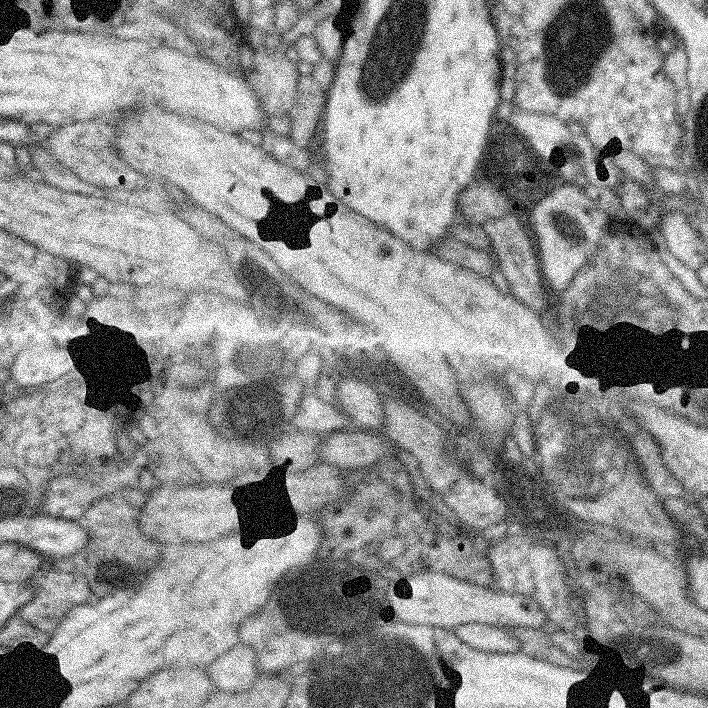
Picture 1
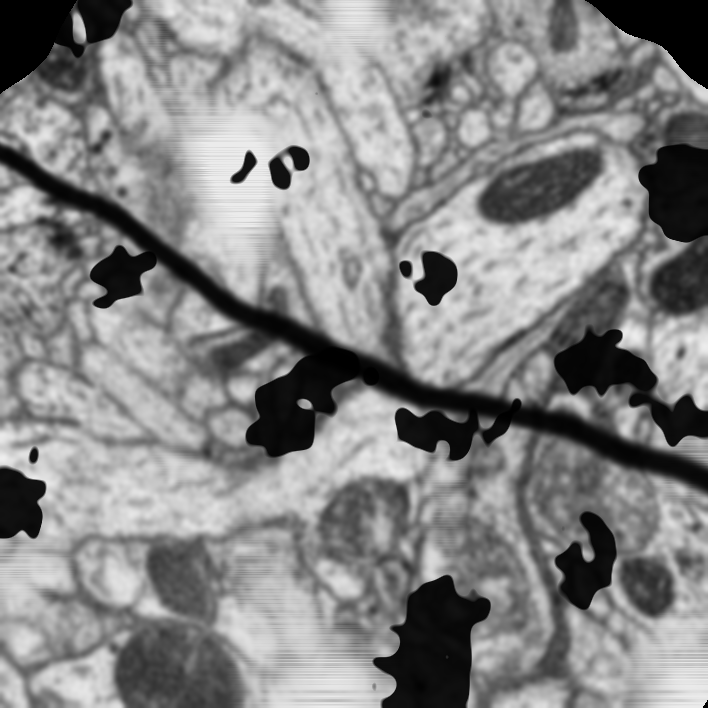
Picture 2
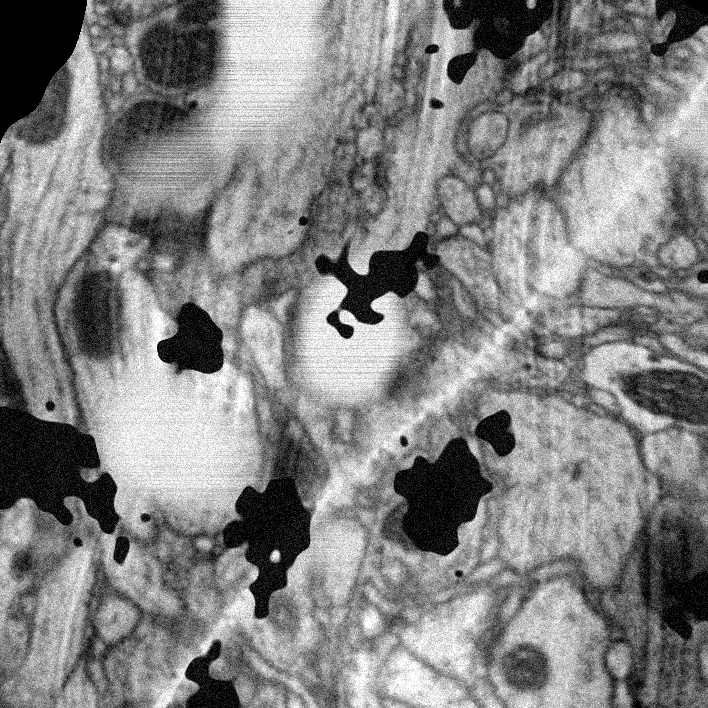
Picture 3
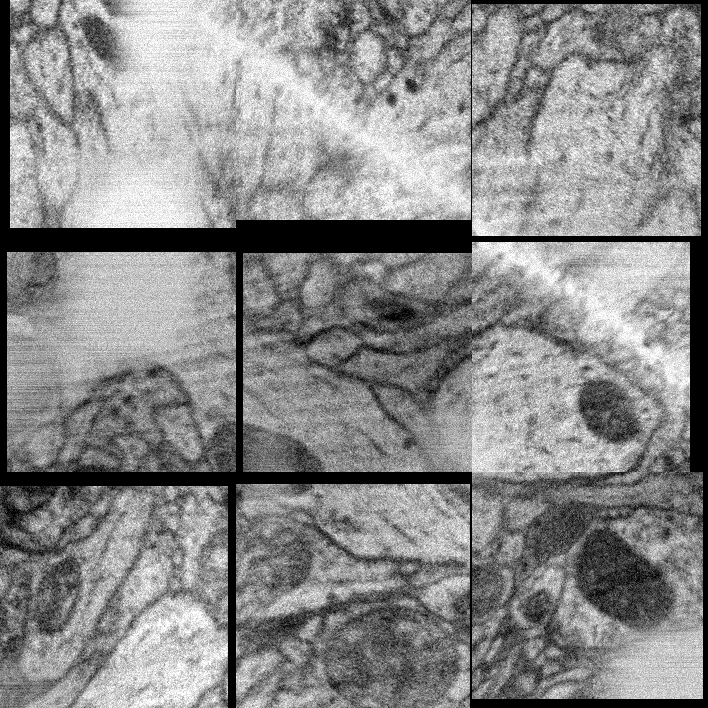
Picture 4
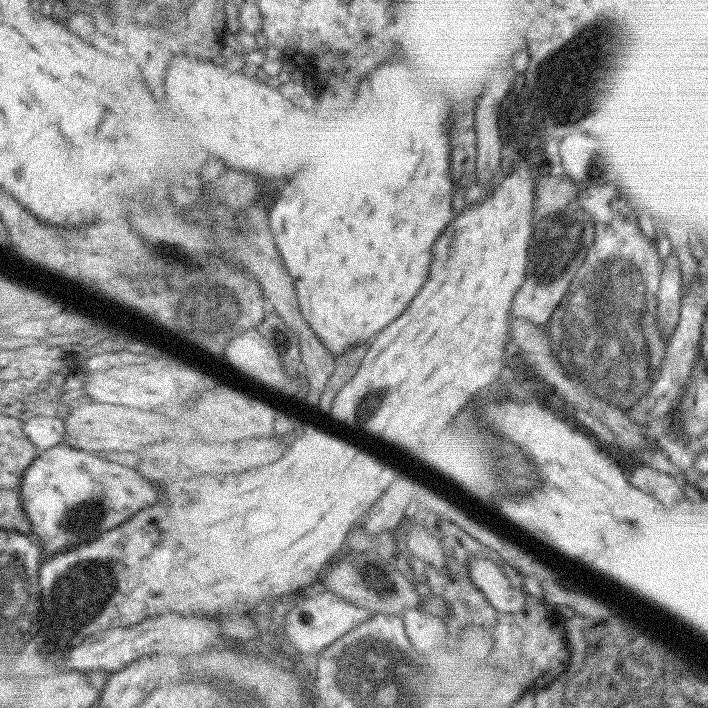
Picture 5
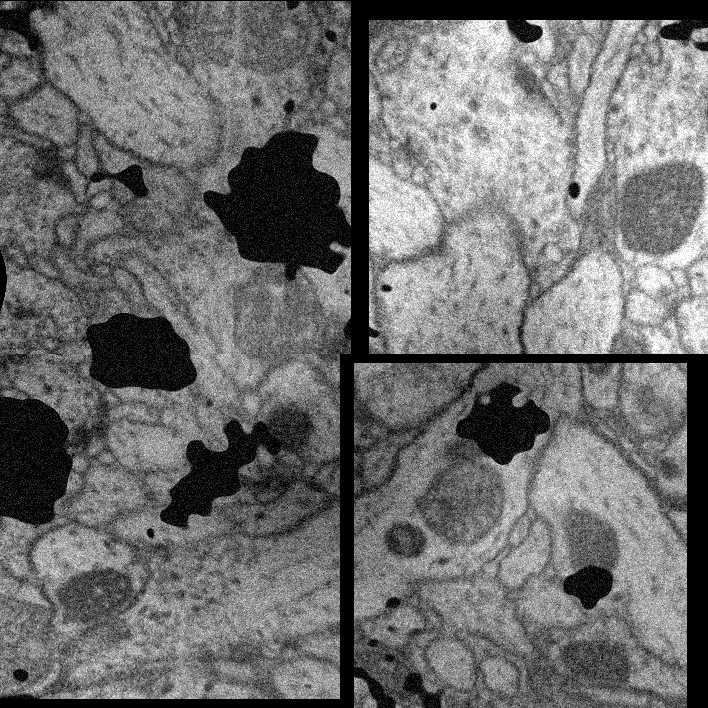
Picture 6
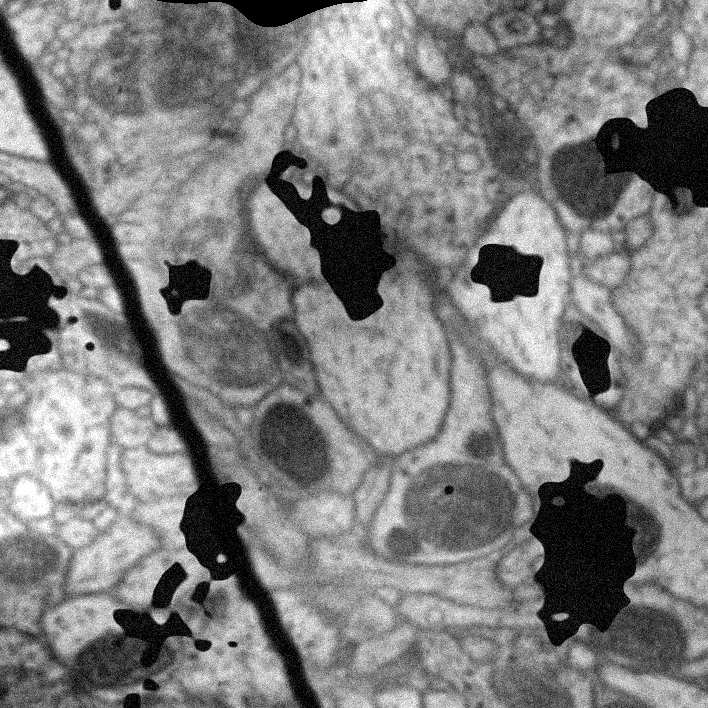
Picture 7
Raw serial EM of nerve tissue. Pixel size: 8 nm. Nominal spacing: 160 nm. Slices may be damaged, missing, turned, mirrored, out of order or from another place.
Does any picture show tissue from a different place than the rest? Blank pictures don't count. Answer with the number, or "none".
3

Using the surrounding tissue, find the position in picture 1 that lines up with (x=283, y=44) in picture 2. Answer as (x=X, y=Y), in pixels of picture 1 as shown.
(x=108, y=71)

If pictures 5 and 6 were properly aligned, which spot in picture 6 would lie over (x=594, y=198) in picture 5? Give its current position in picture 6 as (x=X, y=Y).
(x=664, y=319)

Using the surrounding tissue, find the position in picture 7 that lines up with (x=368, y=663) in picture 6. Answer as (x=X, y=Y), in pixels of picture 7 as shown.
(x=381, y=673)

